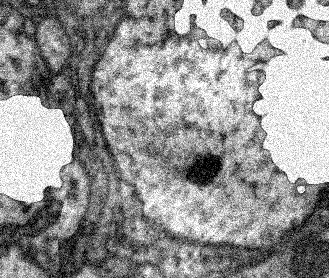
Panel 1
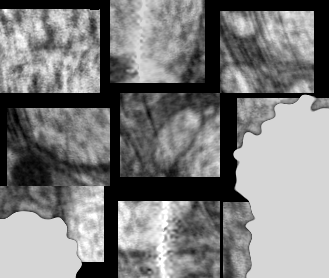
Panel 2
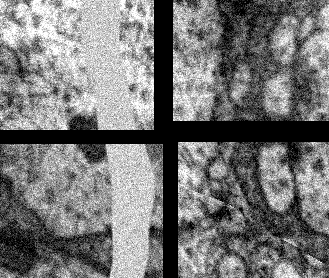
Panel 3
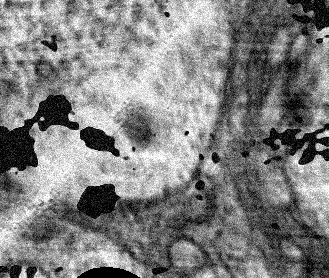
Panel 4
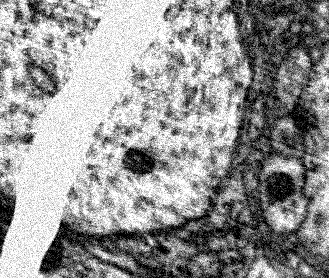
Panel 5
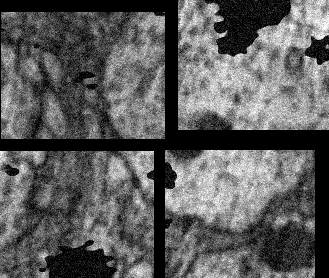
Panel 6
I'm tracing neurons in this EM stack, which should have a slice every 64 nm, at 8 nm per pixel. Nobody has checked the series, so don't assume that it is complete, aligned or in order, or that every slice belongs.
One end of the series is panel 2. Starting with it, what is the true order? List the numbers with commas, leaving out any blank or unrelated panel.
2, 5, 1, 3, 4, 6

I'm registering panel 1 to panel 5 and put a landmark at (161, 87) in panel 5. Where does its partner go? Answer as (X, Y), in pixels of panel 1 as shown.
(197, 91)

